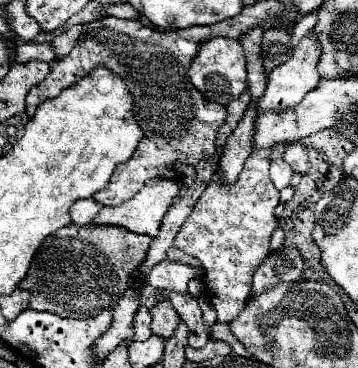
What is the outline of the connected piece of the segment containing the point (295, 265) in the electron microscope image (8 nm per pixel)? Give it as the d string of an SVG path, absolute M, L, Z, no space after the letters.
M282 246L266 256L258 270L254 270L252 282L252 296L262 294L268 286L278 282L296 282L302 278L304 272L304 258L296 248Z

